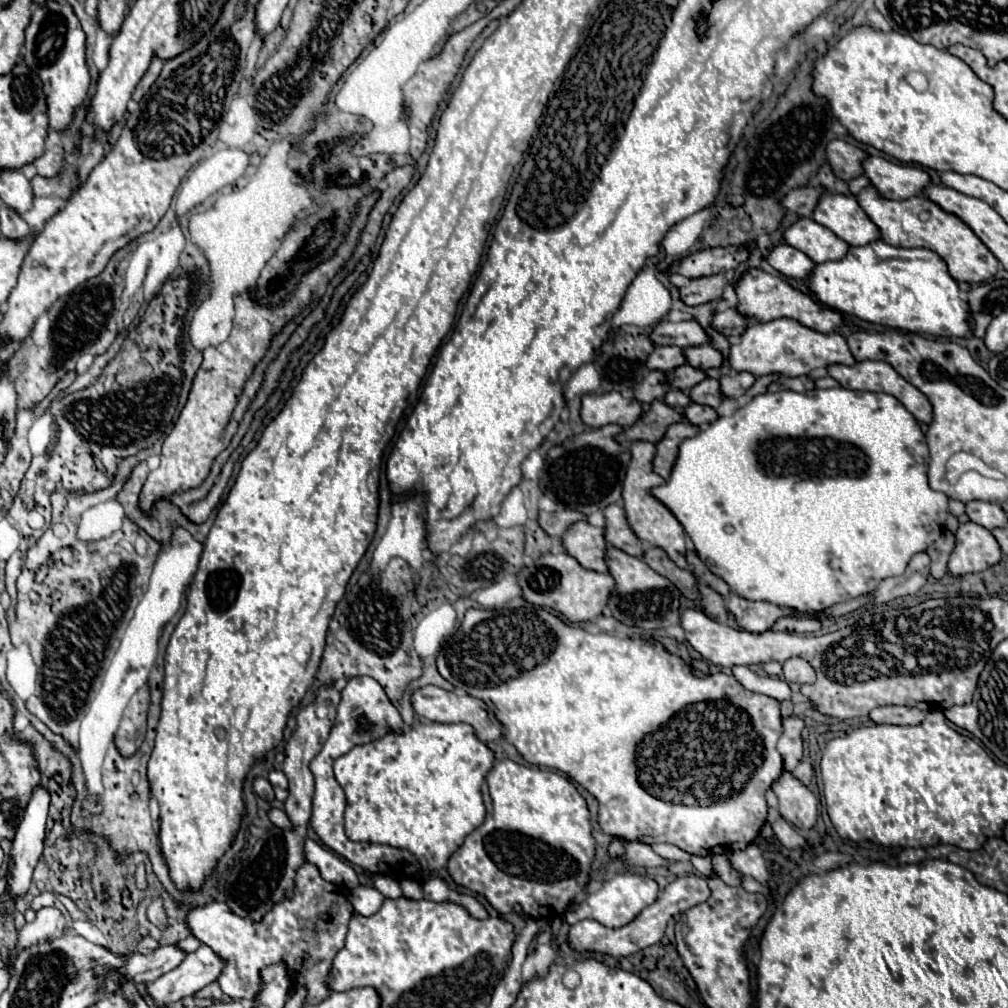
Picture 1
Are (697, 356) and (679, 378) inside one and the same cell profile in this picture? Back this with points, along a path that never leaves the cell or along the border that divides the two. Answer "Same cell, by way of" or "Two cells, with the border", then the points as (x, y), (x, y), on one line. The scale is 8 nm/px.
Two cells, with the border (687, 364), (690, 364), (692, 365), (692, 367), (698, 369), (706, 370)

